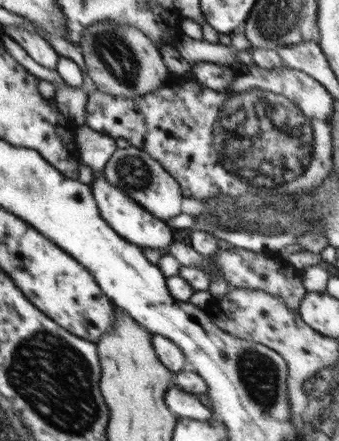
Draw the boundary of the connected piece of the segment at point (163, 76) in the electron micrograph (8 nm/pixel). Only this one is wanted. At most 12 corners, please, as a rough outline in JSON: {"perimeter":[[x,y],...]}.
{"perimeter":[[102,20],[81,33],[97,90],[147,94],[169,82],[156,44]]}

